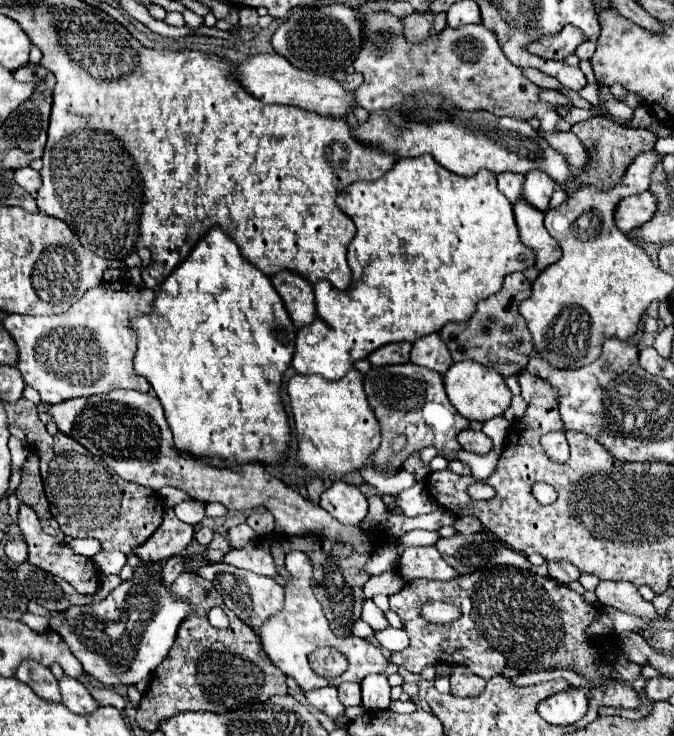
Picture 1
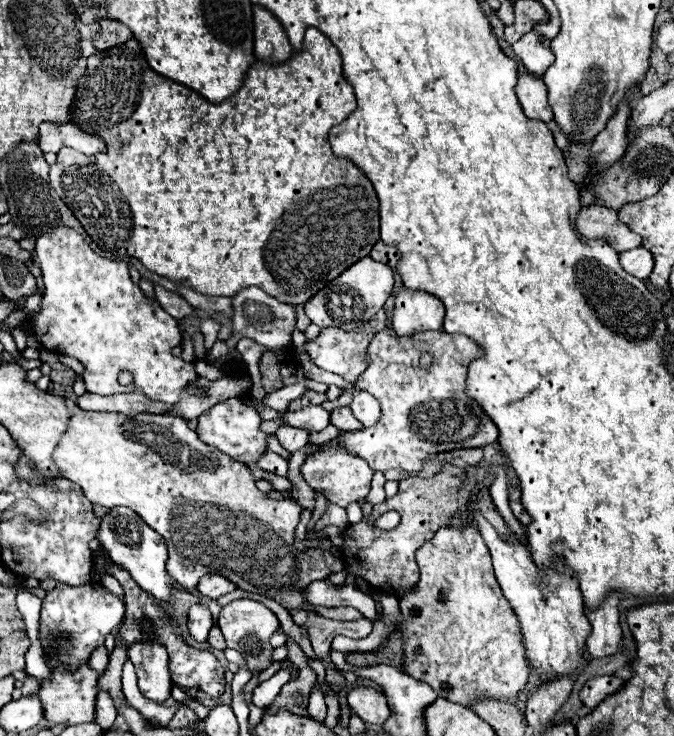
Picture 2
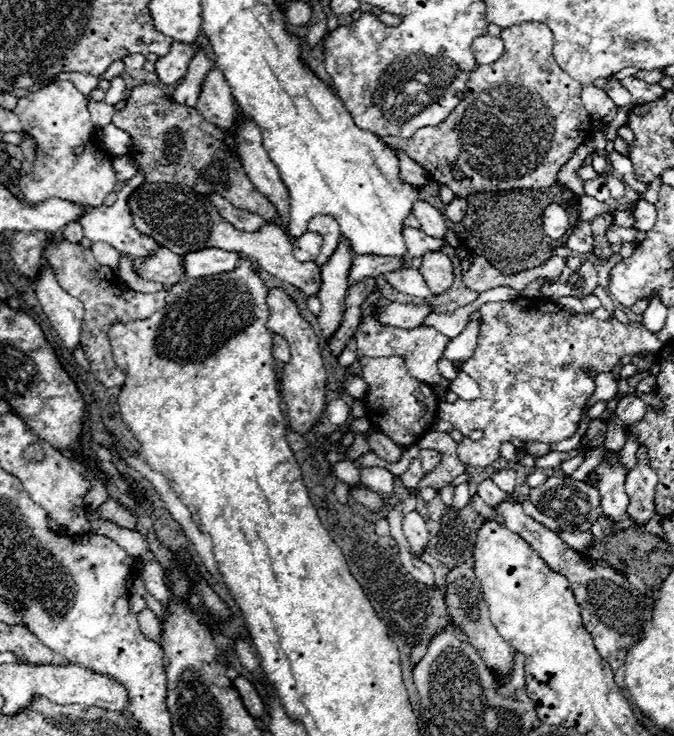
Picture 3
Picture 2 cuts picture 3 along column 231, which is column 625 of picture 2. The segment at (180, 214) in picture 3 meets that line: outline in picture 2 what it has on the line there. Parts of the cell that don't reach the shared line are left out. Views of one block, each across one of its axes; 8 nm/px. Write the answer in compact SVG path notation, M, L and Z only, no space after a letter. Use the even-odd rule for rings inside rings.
M602 204L582 206L576 216L576 228L586 238L606 240L616 252L638 248L642 242L638 234L634 234L626 224L618 220L616 210Z

